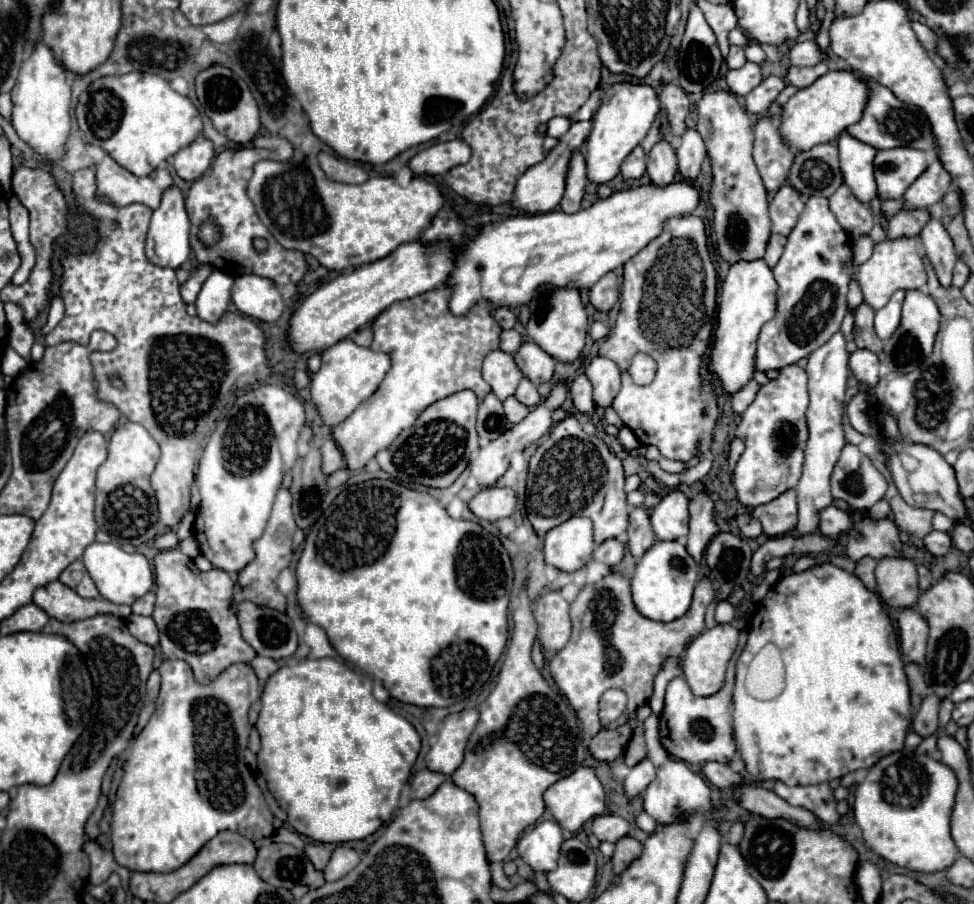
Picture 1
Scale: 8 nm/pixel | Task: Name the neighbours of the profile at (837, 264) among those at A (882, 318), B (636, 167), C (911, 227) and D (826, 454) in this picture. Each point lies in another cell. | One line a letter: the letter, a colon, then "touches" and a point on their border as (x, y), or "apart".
A: apart
B: apart
C: apart
D: touches (822, 344)

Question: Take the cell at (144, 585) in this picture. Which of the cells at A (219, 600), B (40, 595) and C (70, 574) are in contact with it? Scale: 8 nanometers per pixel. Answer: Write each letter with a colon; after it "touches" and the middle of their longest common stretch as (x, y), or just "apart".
A: touches (153, 575)
B: touches (114, 602)
C: touches (91, 578)

